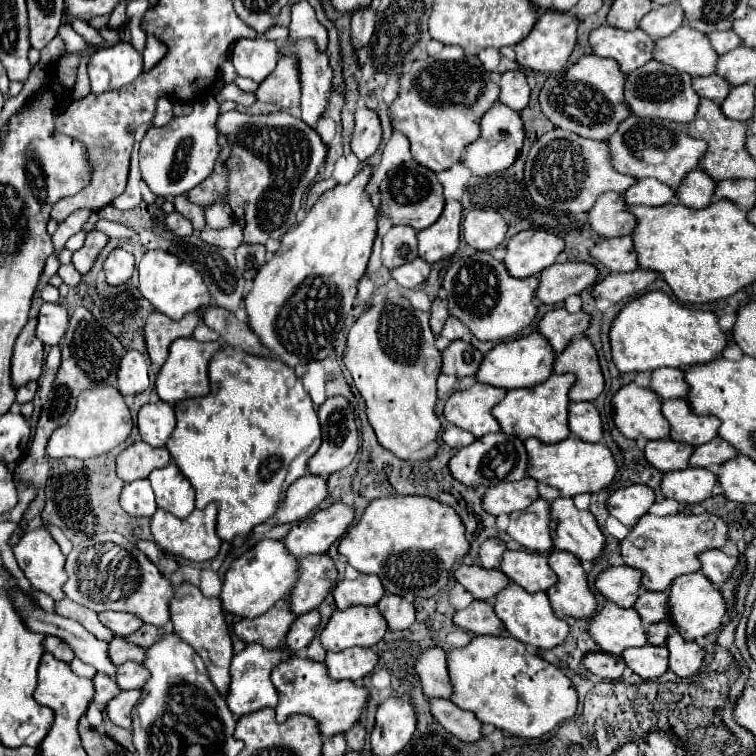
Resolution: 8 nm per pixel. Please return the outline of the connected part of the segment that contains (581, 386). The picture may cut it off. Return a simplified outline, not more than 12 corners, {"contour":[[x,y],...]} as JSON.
{"contour":[[574,337],[554,373],[574,373],[570,401],[594,401],[604,389],[590,339]]}

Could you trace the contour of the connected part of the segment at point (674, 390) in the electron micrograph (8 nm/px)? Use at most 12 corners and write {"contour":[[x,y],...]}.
{"contour":[[656,369],[650,389],[666,399],[684,399],[682,369]]}

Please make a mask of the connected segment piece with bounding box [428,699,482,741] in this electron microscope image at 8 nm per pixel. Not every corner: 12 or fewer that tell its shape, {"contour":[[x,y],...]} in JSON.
{"contour":[[428,699],[432,715],[460,741],[478,741],[482,723],[448,699]]}

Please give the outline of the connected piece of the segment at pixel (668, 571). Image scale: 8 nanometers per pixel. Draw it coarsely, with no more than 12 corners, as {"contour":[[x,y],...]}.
{"contour":[[646,513],[622,559],[646,591],[700,571],[698,553],[728,543],[710,513]]}

